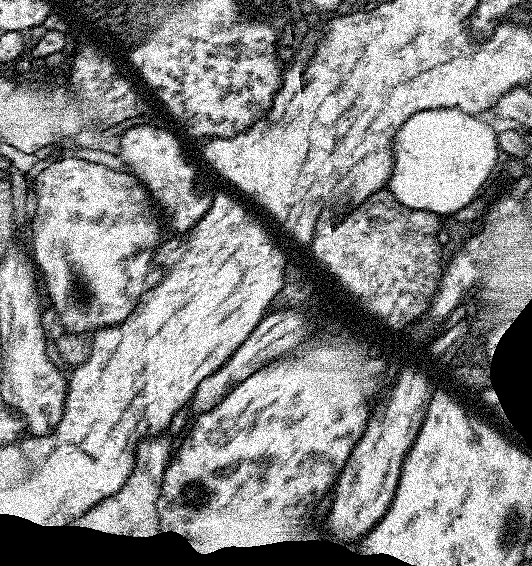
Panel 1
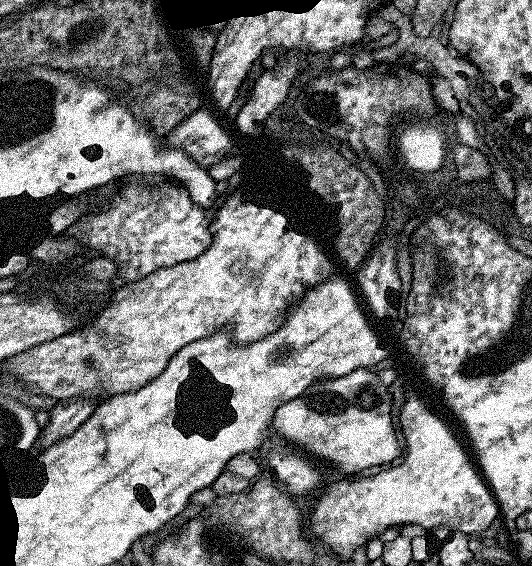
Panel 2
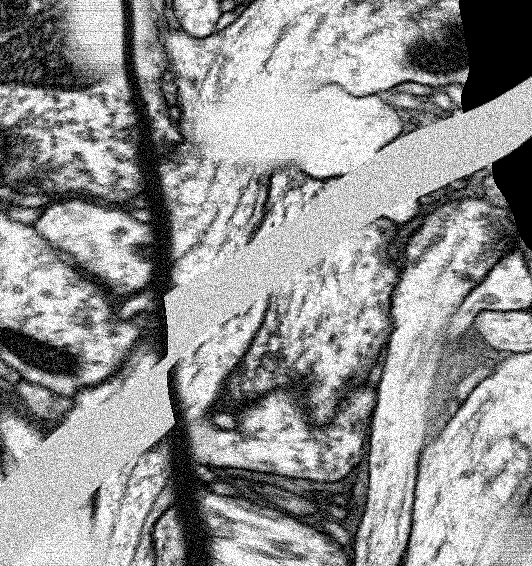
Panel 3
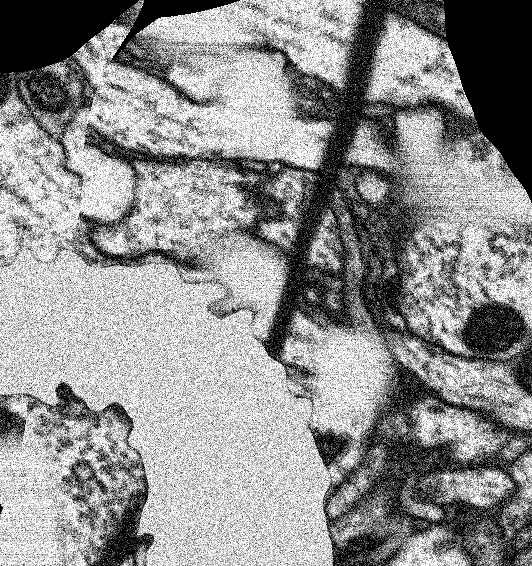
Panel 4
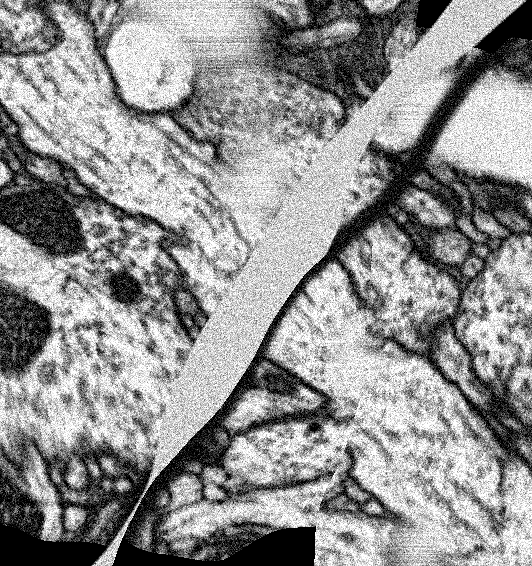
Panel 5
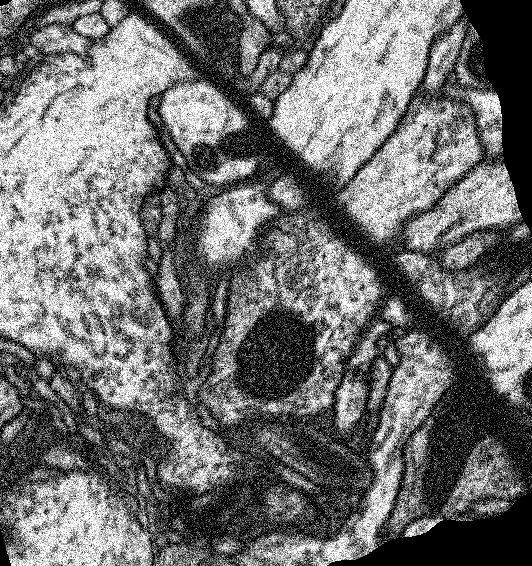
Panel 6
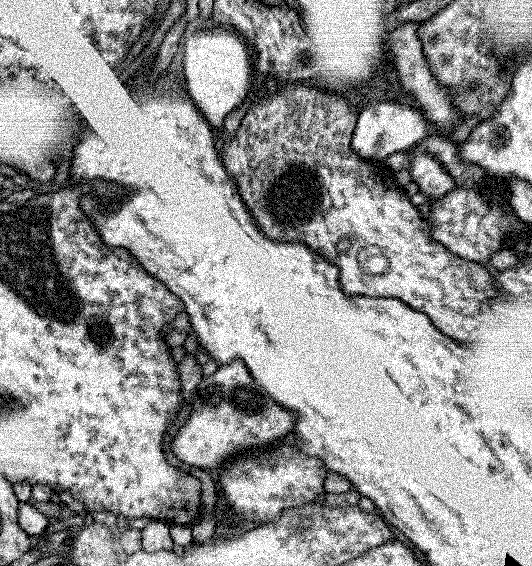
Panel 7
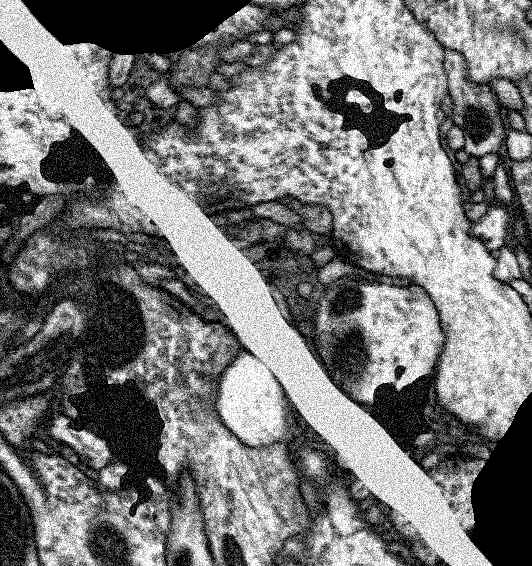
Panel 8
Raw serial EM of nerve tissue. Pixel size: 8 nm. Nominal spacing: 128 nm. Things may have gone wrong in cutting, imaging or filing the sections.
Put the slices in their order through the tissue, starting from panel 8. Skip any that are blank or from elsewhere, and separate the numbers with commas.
8, 6, 2, 7, 5, 1, 3, 4

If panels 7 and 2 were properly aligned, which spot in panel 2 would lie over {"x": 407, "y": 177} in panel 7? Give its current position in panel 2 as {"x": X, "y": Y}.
{"x": 227, "y": 179}

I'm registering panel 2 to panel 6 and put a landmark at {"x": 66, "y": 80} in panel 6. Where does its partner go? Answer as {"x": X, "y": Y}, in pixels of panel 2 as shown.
{"x": 453, "y": 502}

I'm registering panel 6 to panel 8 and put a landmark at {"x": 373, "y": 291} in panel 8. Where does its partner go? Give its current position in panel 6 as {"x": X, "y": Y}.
{"x": 189, "y": 139}

